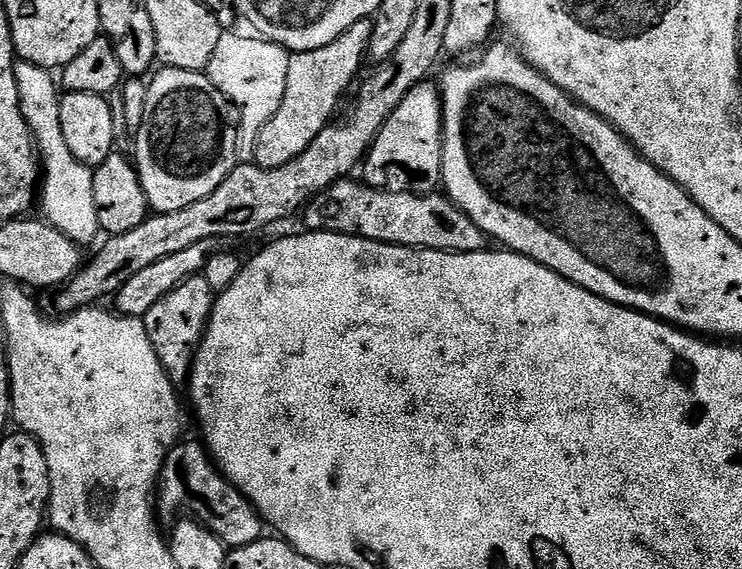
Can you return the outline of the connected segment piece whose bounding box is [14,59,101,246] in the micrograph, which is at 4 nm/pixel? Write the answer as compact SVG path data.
M17 59L14 63L14 82L18 82L18 98L20 99L22 118L26 118L26 122L36 138L38 159L42 165L42 187L38 192L38 208L40 204L41 210L44 211L43 219L53 228L66 234L75 244L87 246L95 236L101 235L98 210L94 206L93 169L89 168L87 164L78 162L78 158L74 158L74 154L70 154L70 146L66 146L66 137L62 135L62 114L60 113L62 92L58 87L57 77L47 68L31 64L28 60Z

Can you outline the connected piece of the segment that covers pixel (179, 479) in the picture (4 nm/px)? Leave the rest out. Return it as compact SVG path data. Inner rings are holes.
M199 439L187 440L175 444L160 472L159 515L176 518L181 514L194 514L195 520L209 528L228 550L250 546L261 540L265 535L266 525L256 513L255 506L224 477L207 447Z

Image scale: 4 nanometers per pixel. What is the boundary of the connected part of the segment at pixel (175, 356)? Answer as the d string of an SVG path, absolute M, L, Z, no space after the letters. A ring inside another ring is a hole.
M204 275L192 276L182 286L170 290L142 318L146 326L146 334L150 338L150 346L154 346L154 354L158 354L158 362L162 362L162 370L177 386L187 385L192 374L192 363L196 361L196 352L204 340L204 331L208 328L208 320L212 317L214 293L210 282Z

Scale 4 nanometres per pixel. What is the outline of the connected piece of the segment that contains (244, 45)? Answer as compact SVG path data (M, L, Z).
M221 35L218 47L214 49L214 58L210 58L208 63L206 75L208 81L232 103L233 109L238 113L240 156L252 158L256 155L256 139L260 136L260 131L266 126L266 122L274 118L274 114L278 114L278 106L282 106L290 53L271 40L247 35Z

